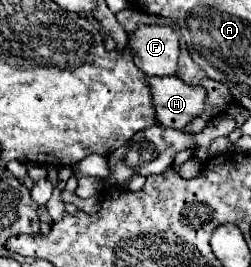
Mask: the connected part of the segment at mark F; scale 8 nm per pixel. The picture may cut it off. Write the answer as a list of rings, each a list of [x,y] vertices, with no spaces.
[[[138,26],[128,38],[128,46],[146,76],[174,76],[178,72],[178,34],[170,26]]]

